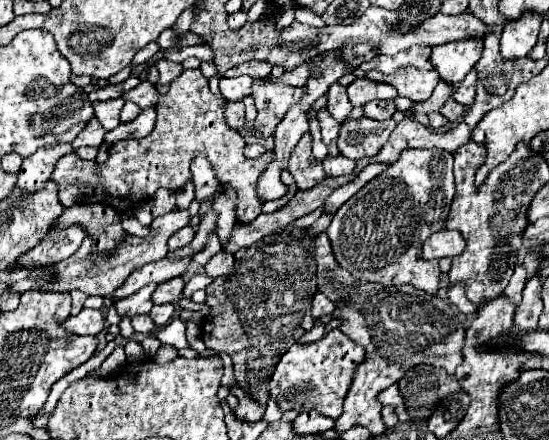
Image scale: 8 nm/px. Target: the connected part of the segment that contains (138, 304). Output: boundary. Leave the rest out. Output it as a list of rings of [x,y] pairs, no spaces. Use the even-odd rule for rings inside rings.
[[[144,286],[142,290],[138,290],[136,294],[128,296],[128,298],[122,298],[116,302],[118,306],[118,314],[124,316],[136,316],[136,314],[148,314],[152,310],[152,292],[154,292],[156,286]]]

